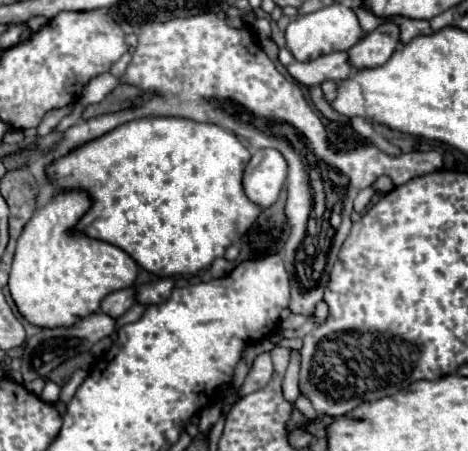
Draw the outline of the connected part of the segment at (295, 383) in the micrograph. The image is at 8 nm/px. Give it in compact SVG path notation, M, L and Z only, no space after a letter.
M293 351L289 369L287 369L285 379L283 379L283 395L285 395L285 399L287 399L291 405L295 405L299 393L301 393L301 391L299 391L299 355Z

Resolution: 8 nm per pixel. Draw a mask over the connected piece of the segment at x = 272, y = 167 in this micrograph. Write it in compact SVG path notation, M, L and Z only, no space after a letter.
M257 149L243 171L243 191L261 209L271 207L287 179L287 163L279 151Z

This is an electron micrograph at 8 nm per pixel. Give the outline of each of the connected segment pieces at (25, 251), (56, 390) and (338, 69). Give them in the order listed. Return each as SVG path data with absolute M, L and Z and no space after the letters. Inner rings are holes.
M59 191L35 211L17 241L9 291L19 313L35 327L71 327L97 313L109 293L131 287L137 277L137 263L123 249L85 235L71 235L77 219L87 209L87 193Z
M47 381L40 395L40 398L49 403L54 403L59 399L60 387L52 381Z
M333 53L333 55L321 55L305 63L291 63L287 71L299 85L319 87L325 81L345 79L353 69L347 63L347 53Z

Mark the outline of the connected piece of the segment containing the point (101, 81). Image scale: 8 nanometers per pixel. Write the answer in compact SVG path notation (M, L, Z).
M103 73L95 79L91 79L83 91L83 97L79 99L79 103L83 105L93 105L93 103L101 103L117 85L121 85L121 79L117 79L111 73Z

